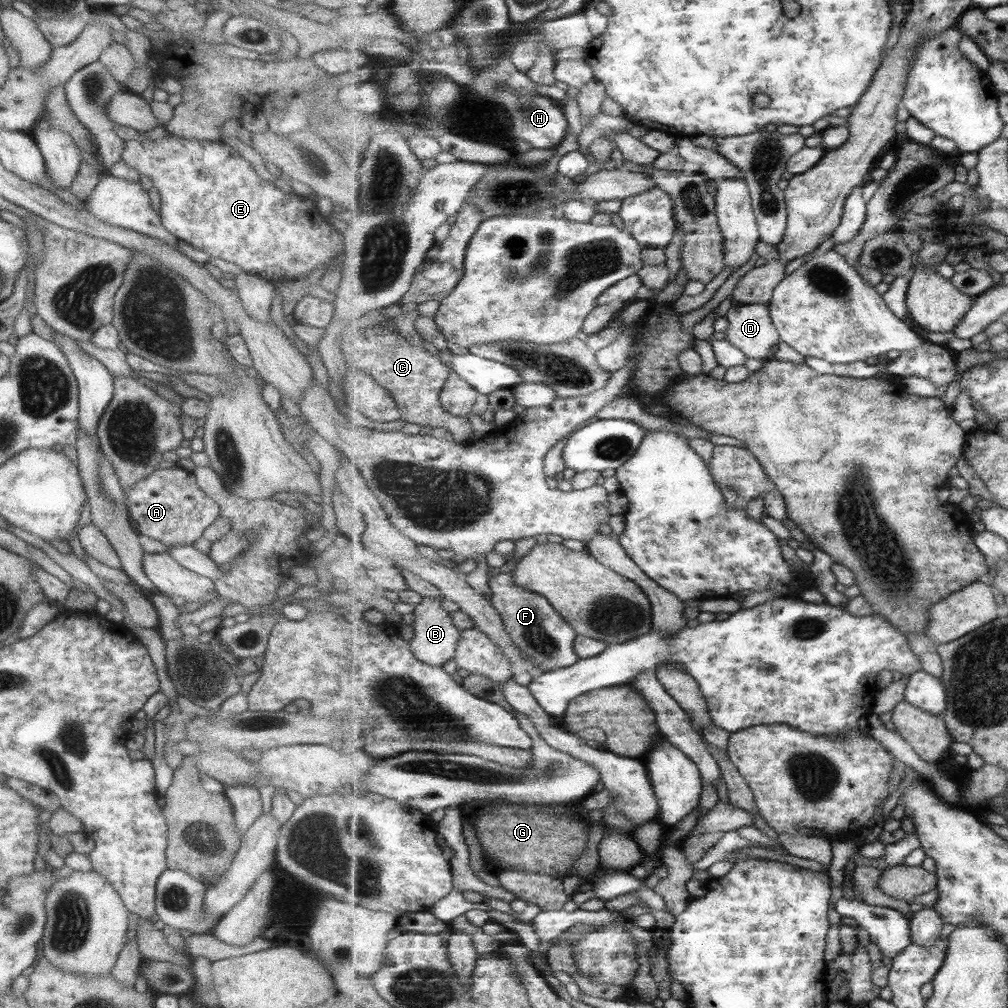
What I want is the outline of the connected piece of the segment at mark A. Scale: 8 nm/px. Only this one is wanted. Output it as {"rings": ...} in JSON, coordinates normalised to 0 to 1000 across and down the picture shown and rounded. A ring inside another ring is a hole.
{"rings":[[[161,461],[126,486],[123,500],[129,516],[136,520],[138,532],[157,536],[165,545],[172,541],[189,541],[218,512],[216,500],[194,481],[189,468],[173,461]]]}

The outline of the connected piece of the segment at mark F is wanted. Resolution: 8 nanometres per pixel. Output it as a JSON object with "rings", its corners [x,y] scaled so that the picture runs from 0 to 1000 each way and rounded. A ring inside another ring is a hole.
{"rings":[[[507,567],[487,569],[485,580],[489,588],[487,591],[489,601],[498,612],[501,625],[520,650],[543,665],[568,661],[575,654],[569,643],[569,637],[573,632],[571,625],[557,612],[541,591],[513,581]]]}

